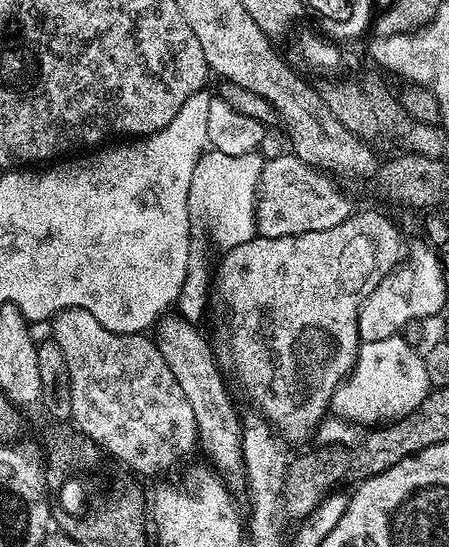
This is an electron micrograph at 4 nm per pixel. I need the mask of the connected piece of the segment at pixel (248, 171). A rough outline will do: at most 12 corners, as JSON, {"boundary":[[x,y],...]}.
{"boundary":[[208,149],[188,190],[221,252],[257,238],[260,151]]}

